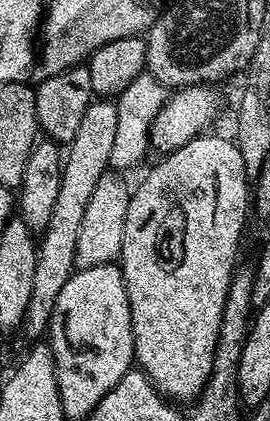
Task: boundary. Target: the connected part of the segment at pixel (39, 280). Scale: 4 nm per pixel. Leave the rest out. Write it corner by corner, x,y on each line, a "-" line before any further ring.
94,100
86,108
86,116
82,116
82,125
72,142
67,143
66,157
62,162
60,191
54,203
54,212
50,222
38,238
38,253
34,264
34,288
30,291
30,306
26,308
26,316
22,334
32,340
45,337
48,321
54,312
54,300
58,300
58,292
66,285
66,280
77,269
76,249
78,248
78,231
82,228
82,216
86,213
86,204
90,204
90,194
98,185
98,180
109,169
114,150
114,136
118,132
118,112
112,100

